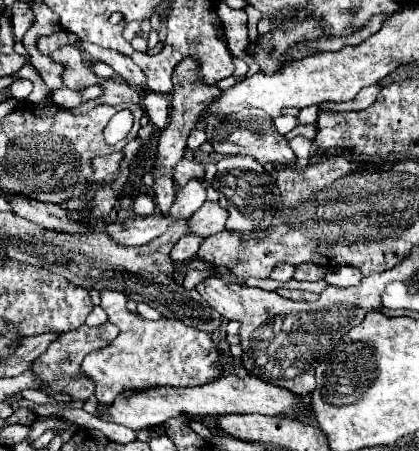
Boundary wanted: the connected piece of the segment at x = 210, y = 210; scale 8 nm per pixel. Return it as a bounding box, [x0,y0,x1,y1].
[186,202,226,238]

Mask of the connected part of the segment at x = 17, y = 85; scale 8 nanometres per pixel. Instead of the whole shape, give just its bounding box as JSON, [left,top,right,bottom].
[10,78,32,100]

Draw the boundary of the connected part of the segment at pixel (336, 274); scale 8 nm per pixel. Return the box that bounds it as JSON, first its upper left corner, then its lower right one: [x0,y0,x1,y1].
[324,266,362,288]

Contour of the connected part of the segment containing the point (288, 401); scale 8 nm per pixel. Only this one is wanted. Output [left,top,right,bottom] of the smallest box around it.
[96,374,302,430]

